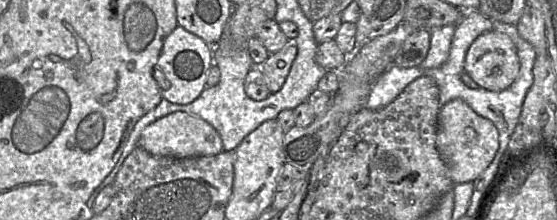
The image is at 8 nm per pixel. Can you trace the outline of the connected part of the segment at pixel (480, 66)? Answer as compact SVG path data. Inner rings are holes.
M495 29L479 35L467 50L464 71L482 88L502 91L517 78L520 62L508 35Z

